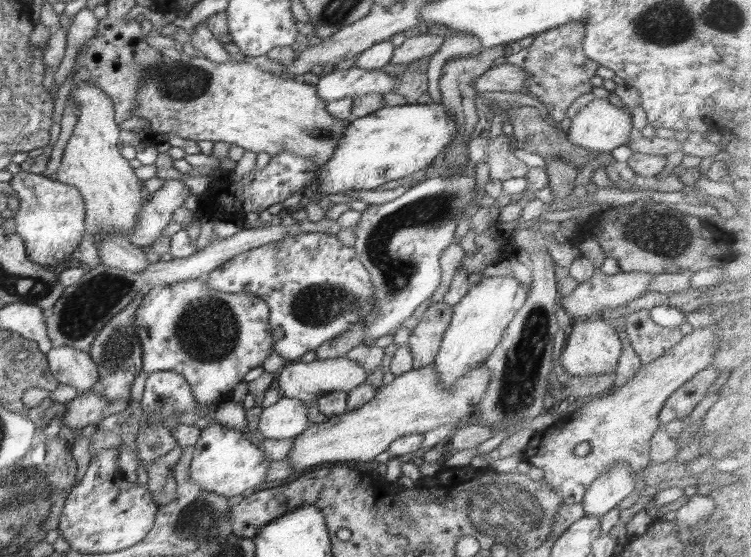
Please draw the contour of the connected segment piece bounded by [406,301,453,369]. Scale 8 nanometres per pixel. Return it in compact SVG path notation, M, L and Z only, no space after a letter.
M443 301L432 303L423 313L406 343L413 357L413 369L420 369L434 363L442 337L452 317L453 307Z

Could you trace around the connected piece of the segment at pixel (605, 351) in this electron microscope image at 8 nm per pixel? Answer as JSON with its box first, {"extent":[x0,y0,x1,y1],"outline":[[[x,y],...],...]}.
{"extent":[559,316,622,377],"outline":[[[607,316],[588,318],[585,321],[574,321],[566,346],[562,349],[559,363],[572,377],[612,374],[614,366],[622,354],[622,341],[618,337],[611,320]]]}

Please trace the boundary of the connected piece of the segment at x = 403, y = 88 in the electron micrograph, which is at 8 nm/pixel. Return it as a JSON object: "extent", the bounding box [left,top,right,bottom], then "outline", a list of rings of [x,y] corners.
{"extent":[394,56,432,104],"outline":[[[426,56],[421,60],[416,60],[416,64],[408,64],[398,85],[394,87],[394,92],[404,96],[407,104],[430,104],[430,93],[428,90],[427,68],[432,56]]]}

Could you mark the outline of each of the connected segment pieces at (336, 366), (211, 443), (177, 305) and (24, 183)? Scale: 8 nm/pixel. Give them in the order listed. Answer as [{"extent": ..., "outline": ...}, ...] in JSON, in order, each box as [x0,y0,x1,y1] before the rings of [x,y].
[{"extent":[275,357,368,404],"outline":[[[342,357],[315,360],[310,362],[310,364],[301,361],[292,362],[290,366],[280,372],[275,382],[276,388],[281,392],[281,396],[296,398],[311,404],[330,392],[344,391],[349,393],[357,386],[366,383],[367,378],[368,374],[358,362]]]},{"extent":[190,416,272,499],"outline":[[[204,416],[210,423],[201,430],[200,438],[193,450],[190,463],[190,478],[201,490],[218,494],[229,499],[242,495],[250,488],[255,489],[266,481],[266,471],[272,460],[266,460],[266,454],[260,446],[253,444],[242,432],[232,430]]]},{"extent":[134,277,274,406],"outline":[[[204,277],[151,289],[134,312],[134,327],[141,341],[143,370],[149,374],[158,371],[181,374],[201,406],[230,400],[234,386],[244,381],[252,369],[262,367],[264,360],[274,352],[266,302],[254,294],[215,293]]]},{"extent":[8,170,86,270],"outline":[[[21,170],[12,175],[8,183],[18,197],[19,203],[18,211],[12,220],[14,232],[25,243],[29,261],[56,270],[72,264],[74,250],[86,236],[85,205],[79,190],[28,171]]]}]

